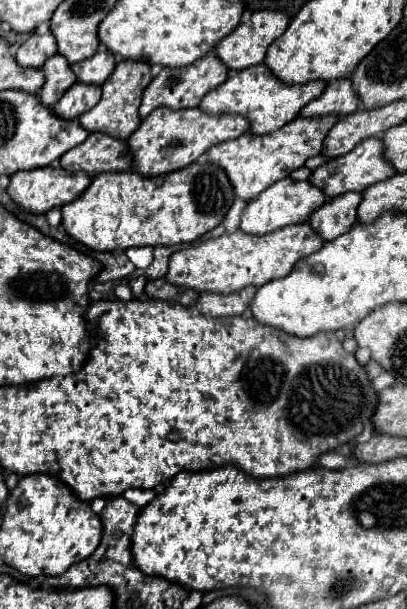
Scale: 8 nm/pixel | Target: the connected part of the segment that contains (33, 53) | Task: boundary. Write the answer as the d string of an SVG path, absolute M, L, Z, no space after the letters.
M51 31L45 35L33 33L19 49L17 49L17 63L21 67L41 67L49 57L57 53L57 41Z

